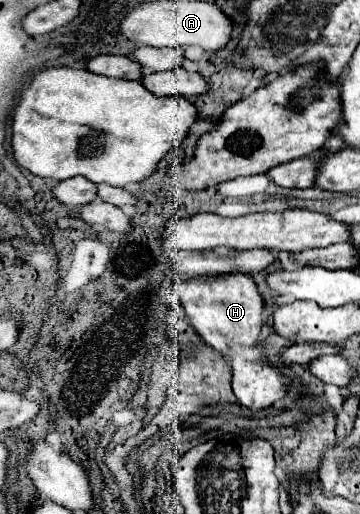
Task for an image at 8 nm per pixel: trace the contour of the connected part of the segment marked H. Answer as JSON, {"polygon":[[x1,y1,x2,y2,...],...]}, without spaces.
{"polygon":[[233,273,233,275,223,275,223,279,177,281,173,285,173,291,181,301,181,305,185,307,185,313,197,335,209,347,213,347,225,359,229,359,233,371,233,381,231,381,233,393,243,407,251,411,271,409,275,401,281,401,287,395,293,377,287,375,279,365,271,365,267,361,263,339,259,337,265,325,263,317,265,301,259,295,257,285,247,275]]}

